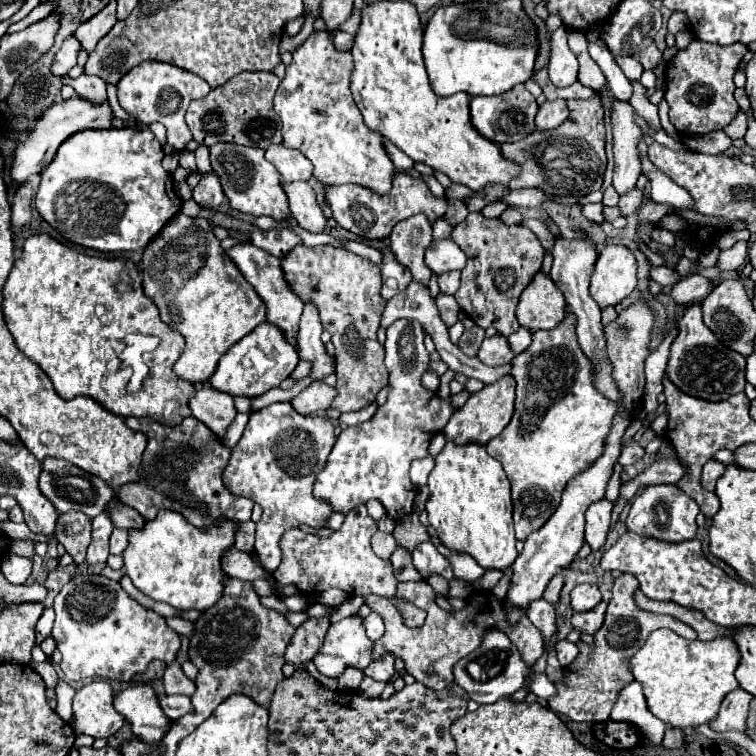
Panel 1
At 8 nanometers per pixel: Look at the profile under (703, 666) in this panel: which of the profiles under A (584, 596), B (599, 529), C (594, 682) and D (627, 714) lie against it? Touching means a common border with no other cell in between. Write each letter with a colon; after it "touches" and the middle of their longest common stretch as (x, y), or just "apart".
A: apart
B: apart
C: touches (648, 637)
D: touches (646, 703)

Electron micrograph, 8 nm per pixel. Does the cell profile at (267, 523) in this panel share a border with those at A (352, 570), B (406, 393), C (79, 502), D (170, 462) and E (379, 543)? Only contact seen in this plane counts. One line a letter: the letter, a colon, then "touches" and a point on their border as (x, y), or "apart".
A: touches (280, 548)
B: touches (316, 476)
C: apart
D: touches (226, 487)
E: apart

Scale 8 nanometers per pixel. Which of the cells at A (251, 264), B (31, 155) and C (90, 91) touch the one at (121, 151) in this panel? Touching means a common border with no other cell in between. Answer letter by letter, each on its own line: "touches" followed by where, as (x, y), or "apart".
A: apart
B: touches (68, 138)
C: apart

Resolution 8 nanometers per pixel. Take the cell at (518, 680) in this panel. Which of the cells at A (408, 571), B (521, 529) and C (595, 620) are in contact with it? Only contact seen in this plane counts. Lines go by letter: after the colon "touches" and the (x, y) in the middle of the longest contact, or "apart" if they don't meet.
A: apart
B: apart
C: apart

